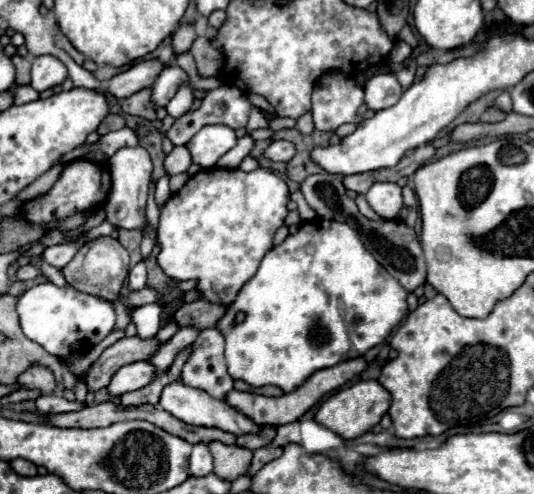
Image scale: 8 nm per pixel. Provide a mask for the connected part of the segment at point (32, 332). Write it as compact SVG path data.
M52 282L36 284L26 290L24 296L18 300L16 310L20 316L22 332L54 356L66 356L70 352L92 348L112 332L116 322L114 302L84 294L72 286L60 288Z

